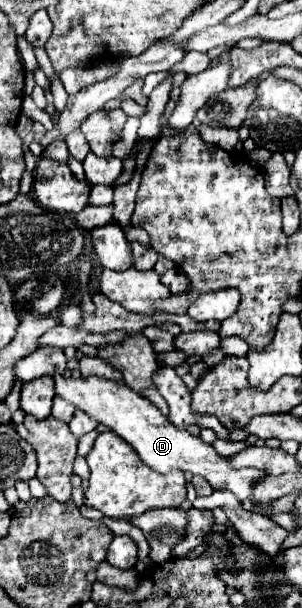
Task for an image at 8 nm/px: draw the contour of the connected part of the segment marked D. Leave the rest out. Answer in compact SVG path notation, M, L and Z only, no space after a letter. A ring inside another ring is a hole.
M62 374L54 376L56 380L56 394L68 402L72 402L78 410L86 412L96 422L104 424L108 430L116 432L124 438L148 464L152 470L166 474L170 470L188 470L192 474L204 476L212 488L216 490L230 490L240 502L252 496L252 490L258 482L266 478L264 470L258 468L230 468L228 458L220 456L212 444L204 444L200 436L192 436L186 430L178 430L168 416L164 416L150 400L134 394L126 384L118 384L114 380L104 380L98 376L80 376L80 378L66 378Z

